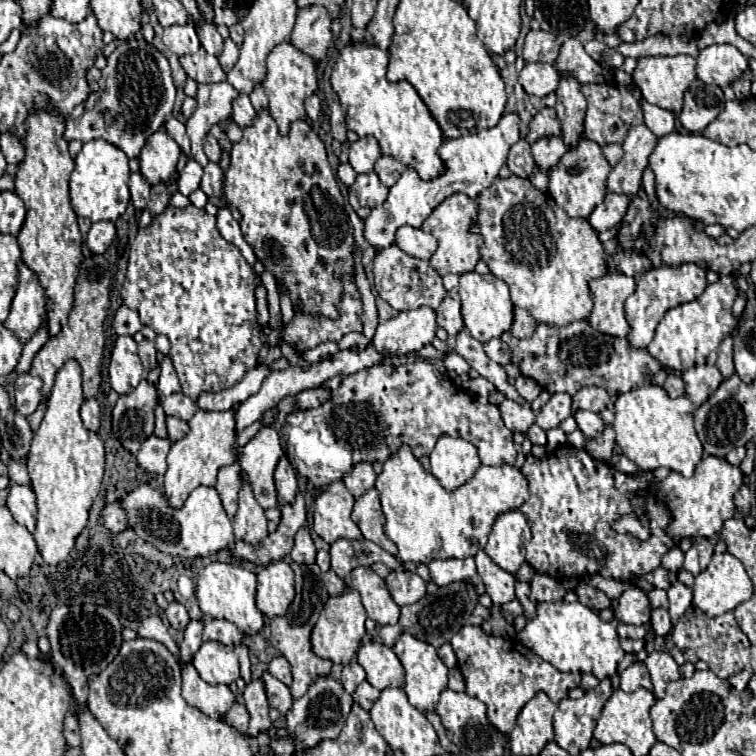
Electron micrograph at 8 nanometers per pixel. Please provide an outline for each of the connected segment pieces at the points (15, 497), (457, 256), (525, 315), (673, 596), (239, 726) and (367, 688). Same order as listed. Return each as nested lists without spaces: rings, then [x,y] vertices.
[[[12,484],[6,506],[18,524],[26,526],[30,532],[36,530],[36,514],[38,512],[36,512],[36,496],[34,496],[32,488]]]
[[[454,194],[450,198],[446,198],[440,206],[434,208],[434,212],[424,220],[422,230],[430,232],[436,240],[438,240],[438,250],[434,252],[434,258],[430,258],[432,268],[444,276],[444,274],[464,274],[464,272],[472,272],[476,262],[480,260],[478,250],[482,248],[482,236],[472,234],[468,230],[468,224],[476,218],[476,204],[468,198],[468,206],[464,202],[462,196]]]
[[[514,308],[514,324],[512,324],[512,334],[516,338],[528,338],[536,328],[536,320],[532,318],[532,314],[528,310],[522,308]]]
[[[674,582],[668,590],[668,600],[670,600],[670,616],[672,620],[676,622],[688,608],[690,608],[690,602],[692,602],[692,590],[688,586],[684,586],[682,582]]]
[[[236,702],[226,714],[224,714],[224,722],[226,724],[230,724],[230,726],[234,726],[240,734],[246,734],[246,730],[248,730],[248,712],[246,712],[246,708],[244,708],[244,704],[242,702]]]
[[[367,680],[356,688],[352,695],[353,702],[358,703],[364,710],[370,710],[379,698],[380,691],[374,688]]]

